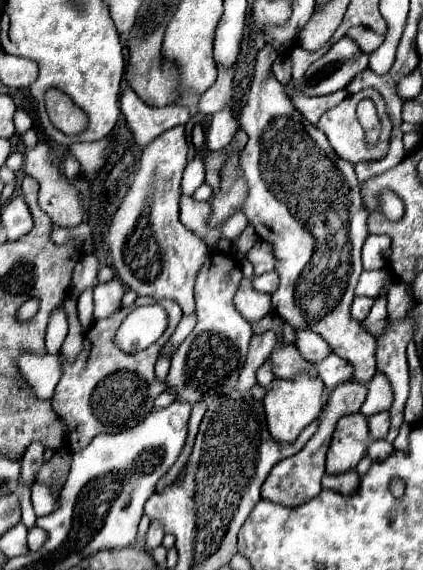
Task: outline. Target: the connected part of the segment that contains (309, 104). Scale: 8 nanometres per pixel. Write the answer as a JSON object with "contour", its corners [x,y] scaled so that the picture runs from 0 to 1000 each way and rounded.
{"contour":[[[697,163],[693,181],[697,191],[712,195],[730,216],[749,216],[773,191],[801,184],[801,163],[787,163],[778,170],[712,170],[707,163]]]}

